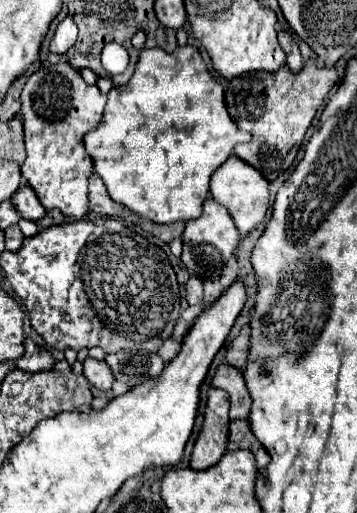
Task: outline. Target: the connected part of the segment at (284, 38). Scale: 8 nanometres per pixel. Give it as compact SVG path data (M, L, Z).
M280 30L280 32L278 32L278 42L280 42L282 50L286 52L286 64L290 66L290 70L292 70L292 72L300 72L304 60L302 60L302 56L300 56L298 44L294 42L292 34L286 32L286 30Z

